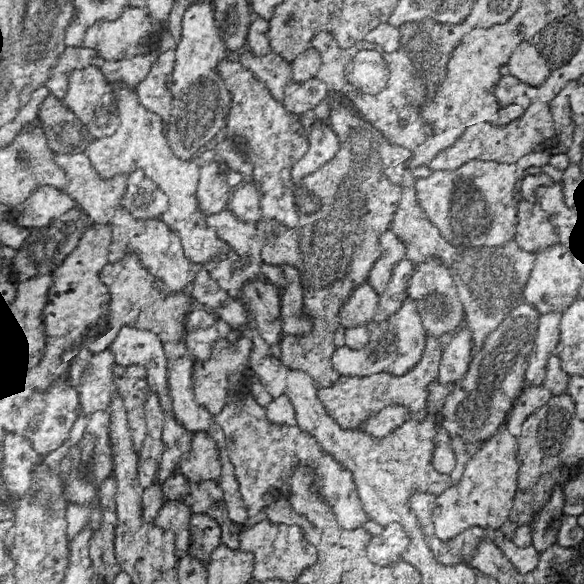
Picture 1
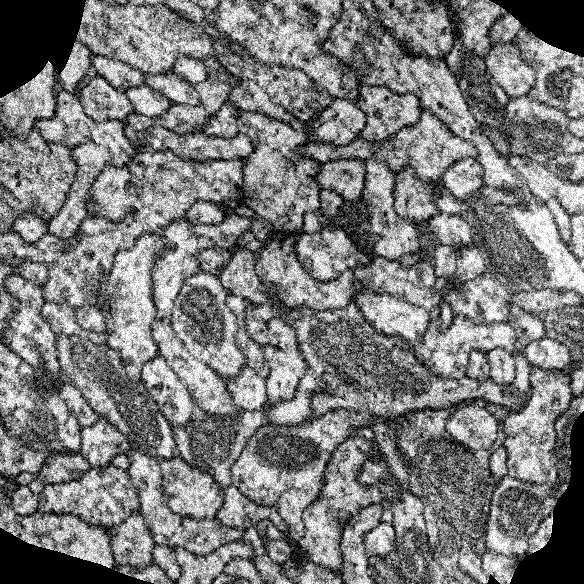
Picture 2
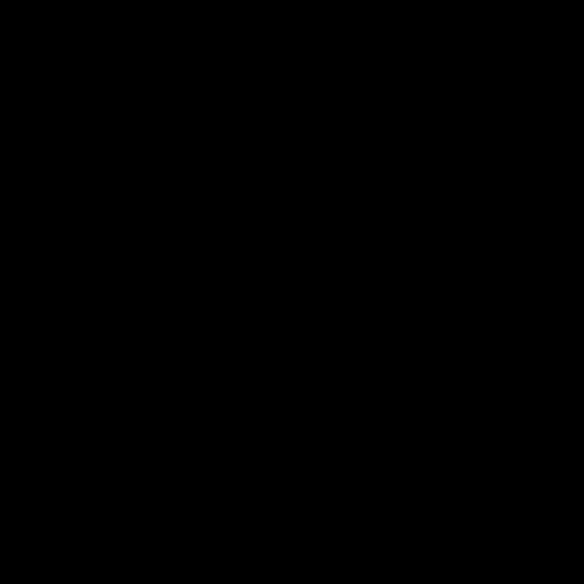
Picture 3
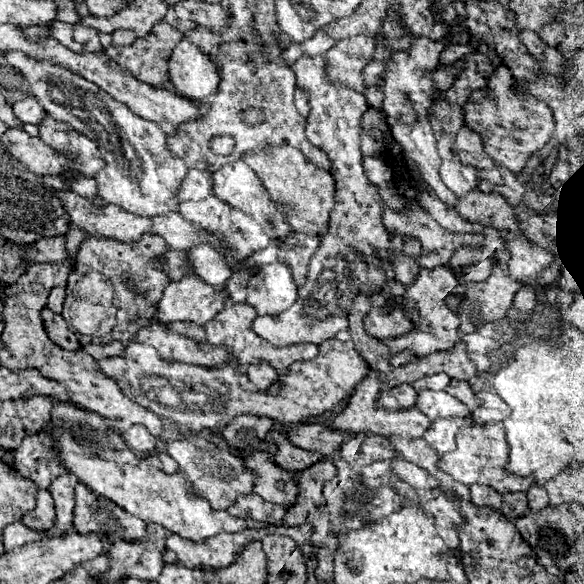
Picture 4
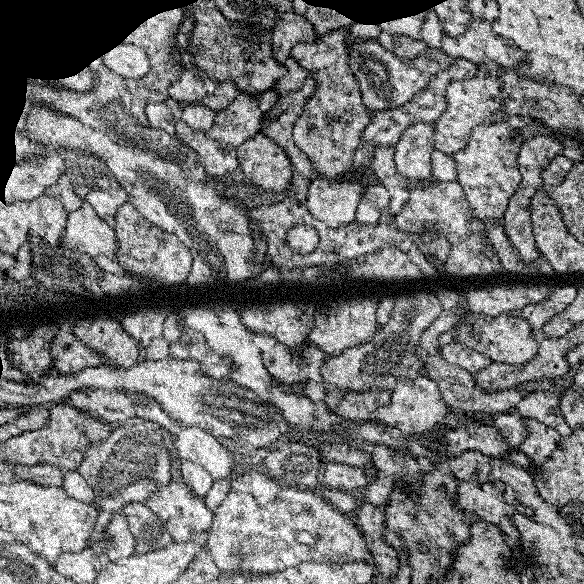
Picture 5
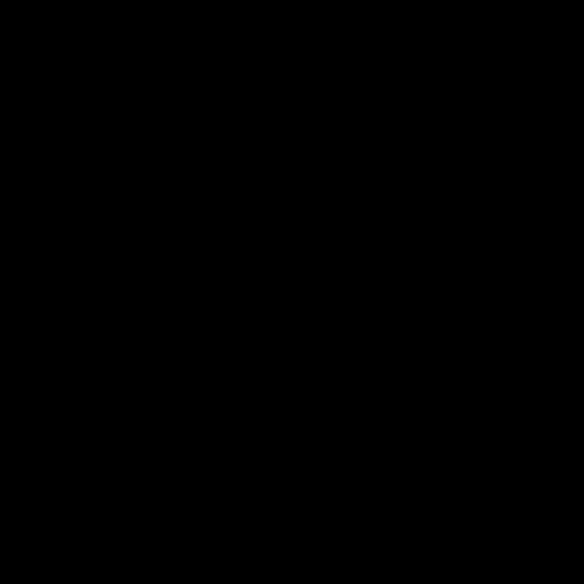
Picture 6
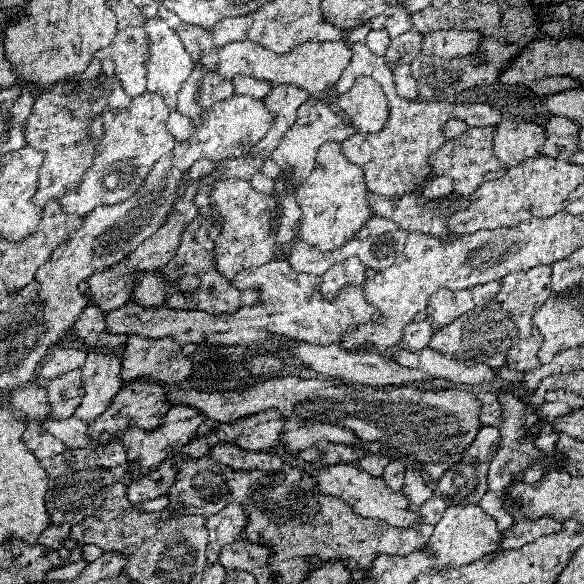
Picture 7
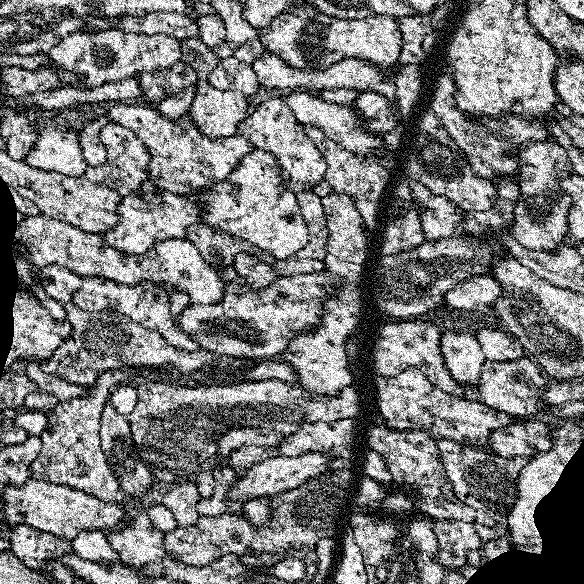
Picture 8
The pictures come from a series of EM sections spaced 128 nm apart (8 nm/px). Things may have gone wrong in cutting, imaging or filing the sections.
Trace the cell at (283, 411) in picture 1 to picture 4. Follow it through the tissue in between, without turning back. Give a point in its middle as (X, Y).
(384, 322)

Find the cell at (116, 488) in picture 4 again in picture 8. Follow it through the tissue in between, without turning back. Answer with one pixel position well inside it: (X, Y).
(159, 518)

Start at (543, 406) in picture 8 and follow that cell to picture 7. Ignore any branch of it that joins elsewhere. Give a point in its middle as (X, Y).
(65, 394)

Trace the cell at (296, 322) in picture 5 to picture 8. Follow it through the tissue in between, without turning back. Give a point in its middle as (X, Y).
(259, 275)

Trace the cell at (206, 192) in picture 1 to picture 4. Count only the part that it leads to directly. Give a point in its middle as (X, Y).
(138, 440)

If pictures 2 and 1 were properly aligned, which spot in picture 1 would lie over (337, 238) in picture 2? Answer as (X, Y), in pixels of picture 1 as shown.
(237, 295)

